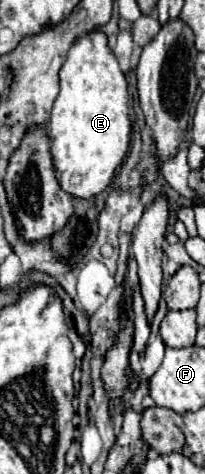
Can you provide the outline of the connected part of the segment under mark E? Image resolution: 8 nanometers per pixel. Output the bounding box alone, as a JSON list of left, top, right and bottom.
[49,32,131,200]

